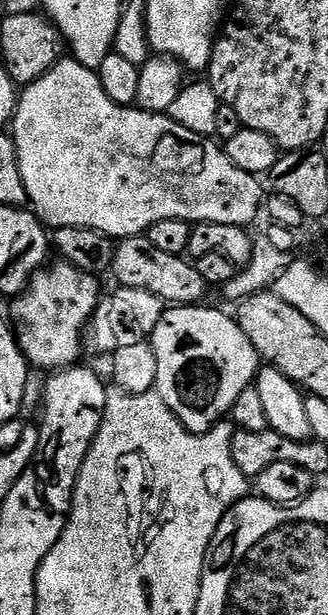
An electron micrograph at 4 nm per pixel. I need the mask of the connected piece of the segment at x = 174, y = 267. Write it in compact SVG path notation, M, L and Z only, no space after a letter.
M144 235L121 239L116 243L110 275L111 278L117 279L116 283L121 288L145 290L168 305L200 305L205 302L206 285L198 273L195 262L189 261L184 255L157 249L155 245L150 245L150 241Z

